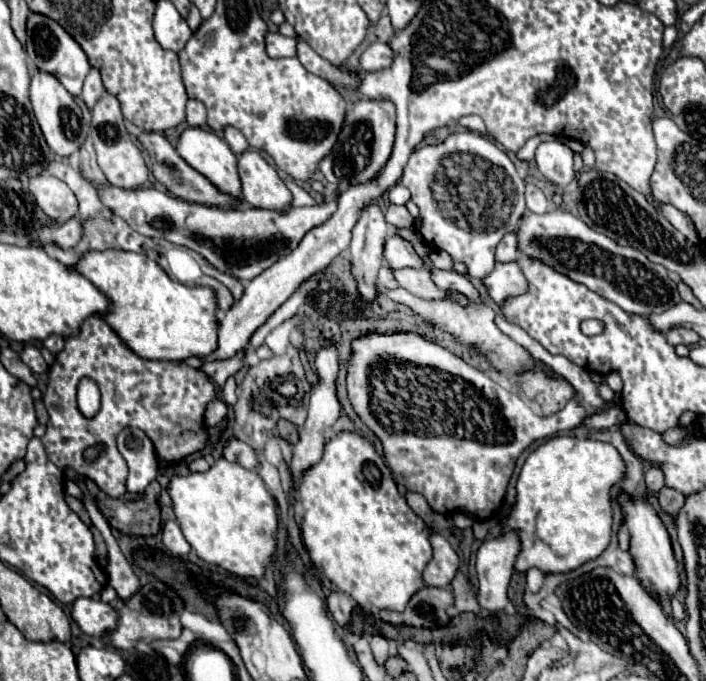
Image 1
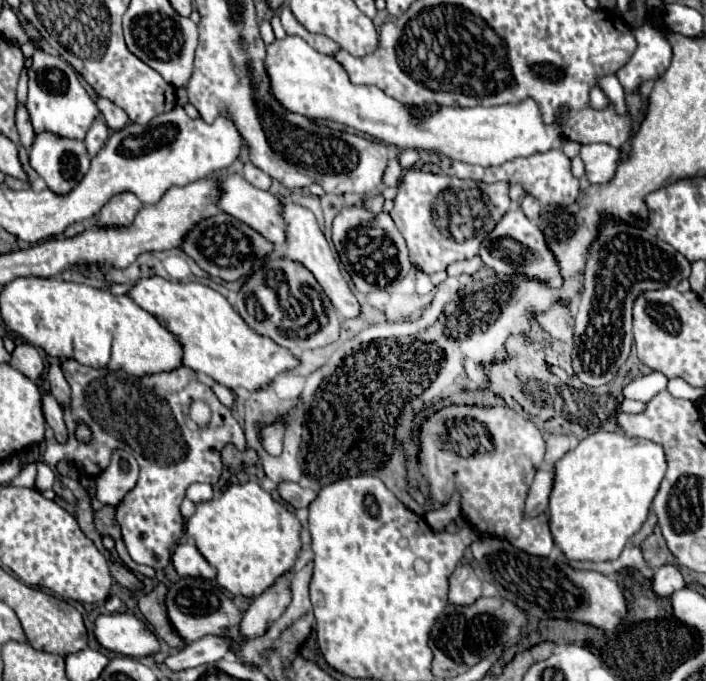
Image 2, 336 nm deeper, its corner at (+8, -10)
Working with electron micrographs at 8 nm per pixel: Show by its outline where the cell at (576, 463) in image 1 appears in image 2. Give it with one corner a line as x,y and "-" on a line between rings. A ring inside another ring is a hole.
595,432
595,434
589,434
587,438
583,438
579,442
579,446
571,452
567,452
555,466
555,484
553,484
553,492
551,492
551,498
549,498
549,526
551,526
551,534
555,538
555,544
563,550
563,554
569,558
569,560
591,560
591,562
603,562
603,560
617,560
619,554
623,552
627,540
641,530
643,522
647,520
647,514
649,514
649,508
651,508
651,502
659,490
659,484
665,476
665,470
667,470
667,456
665,456
665,450
663,446
659,446
657,442
651,442
651,440
643,440
643,438
631,438
627,434
621,434
621,432

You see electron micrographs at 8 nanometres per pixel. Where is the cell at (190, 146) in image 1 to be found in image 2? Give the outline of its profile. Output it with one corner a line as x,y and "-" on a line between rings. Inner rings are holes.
221,174
221,188
223,188
223,196
219,200
219,208
231,216
235,216
237,220
245,222
247,226
251,226
253,230
257,230
259,234
263,234
263,238
267,238
269,242
273,242
275,246
285,244
285,222
283,222
283,202
279,202
279,198
271,192
259,190
255,186
251,186
243,176
239,174

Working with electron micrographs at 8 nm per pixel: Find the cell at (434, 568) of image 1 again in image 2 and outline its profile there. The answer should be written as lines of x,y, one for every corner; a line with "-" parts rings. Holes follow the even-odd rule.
461,564
449,578
449,602
457,606
467,606
475,602
483,592
483,582
471,564

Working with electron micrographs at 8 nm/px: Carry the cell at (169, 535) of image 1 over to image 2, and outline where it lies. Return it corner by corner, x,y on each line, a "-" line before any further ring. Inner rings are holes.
179,544
173,552
173,566
181,576
201,576
207,580
215,580
215,568
203,558
203,554
193,544

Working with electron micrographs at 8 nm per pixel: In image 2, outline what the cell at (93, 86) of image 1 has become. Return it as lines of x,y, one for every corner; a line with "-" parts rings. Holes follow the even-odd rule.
97,118
95,124
91,126
91,130
85,136
85,146
87,146
87,150
89,150
91,156
95,156
101,150
101,146
107,140
107,136
109,136
109,130
107,130
103,118

